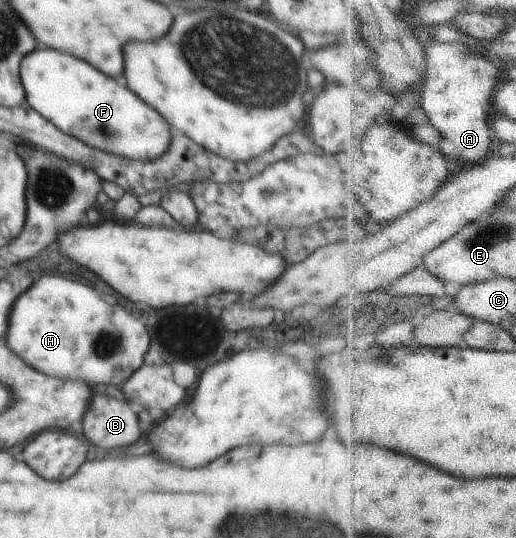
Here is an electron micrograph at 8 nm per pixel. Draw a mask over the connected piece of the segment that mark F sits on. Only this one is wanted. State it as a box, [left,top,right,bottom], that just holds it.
[19,46,173,160]

